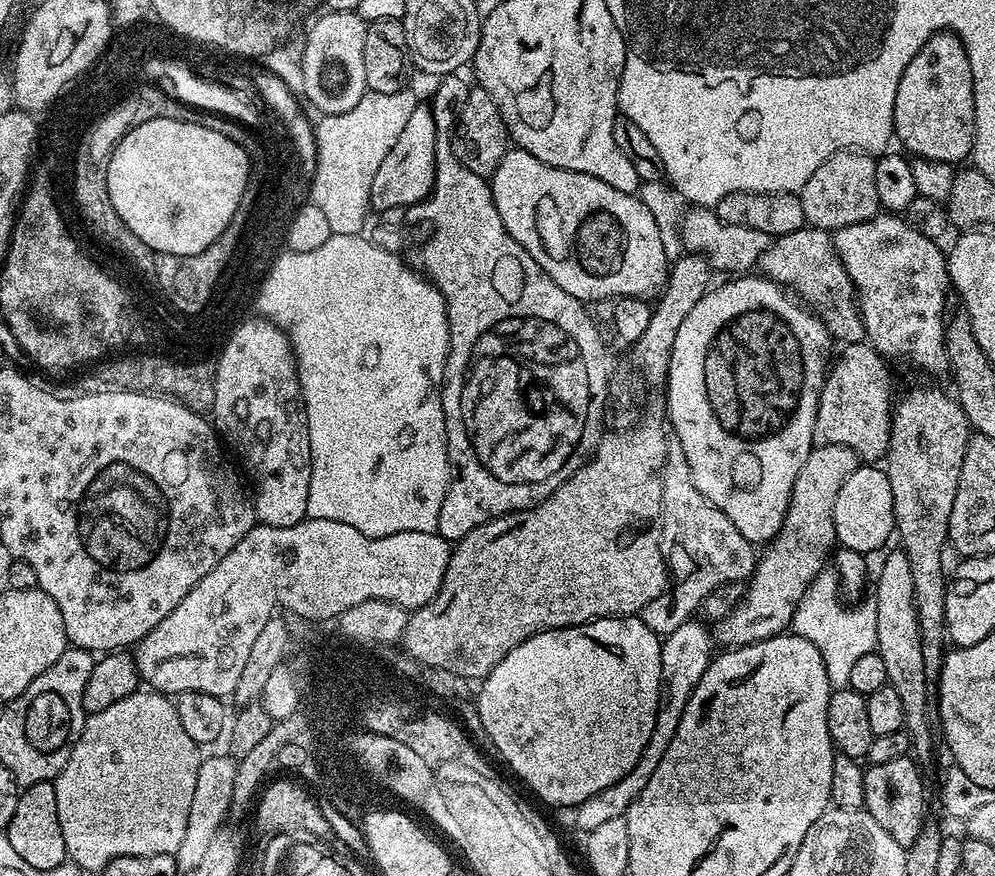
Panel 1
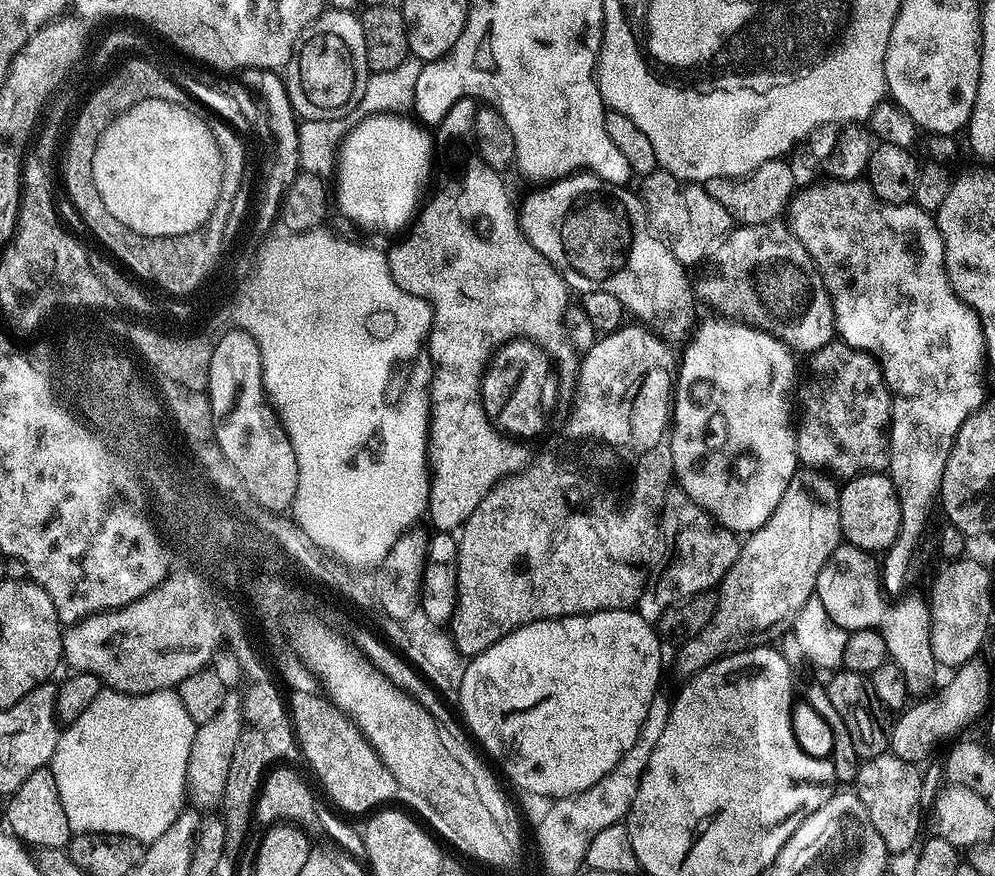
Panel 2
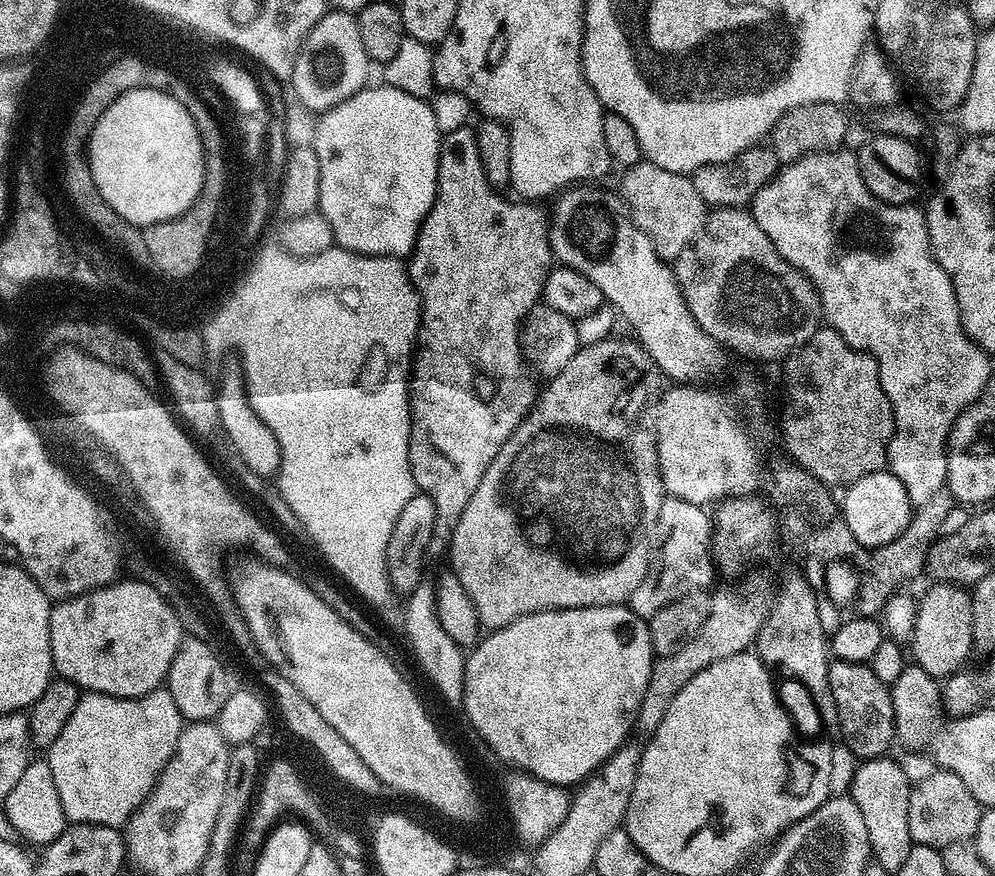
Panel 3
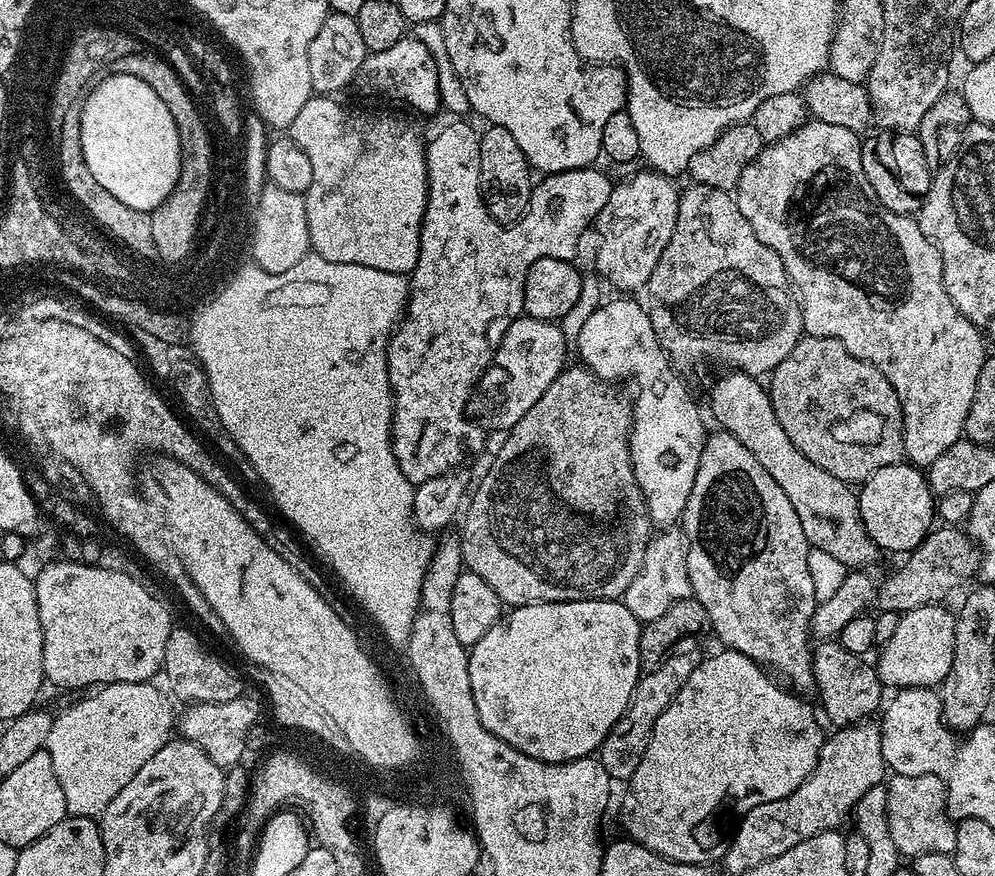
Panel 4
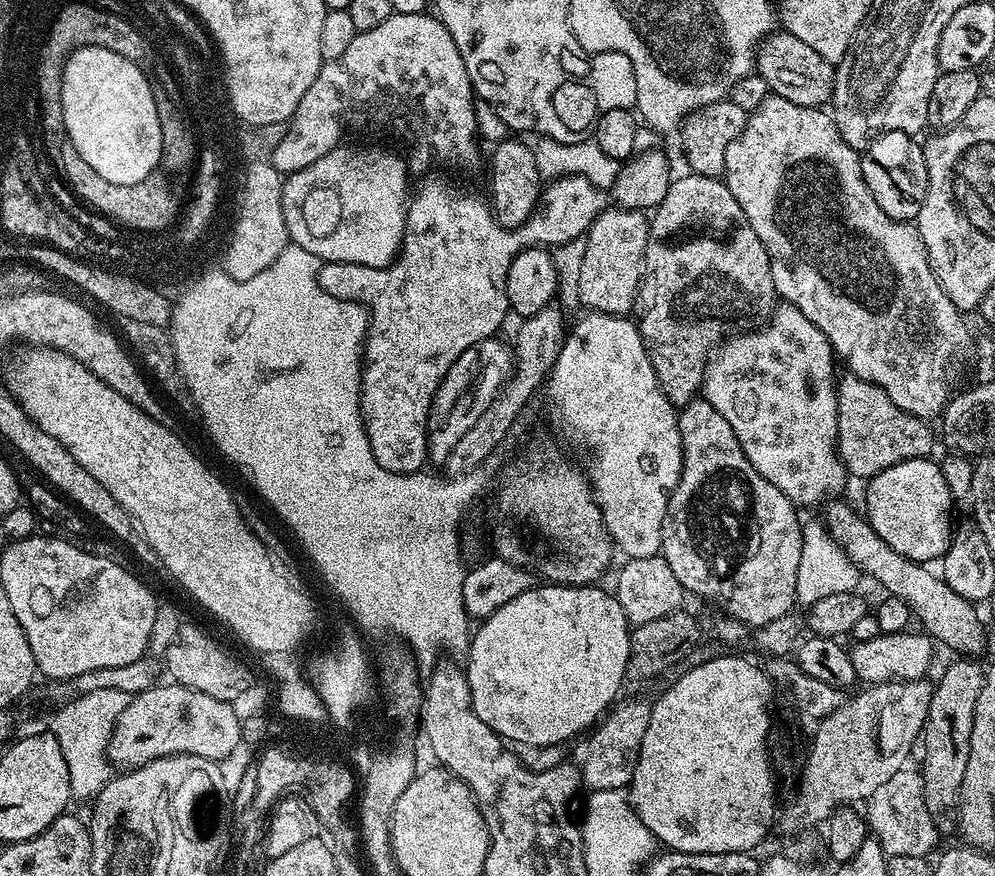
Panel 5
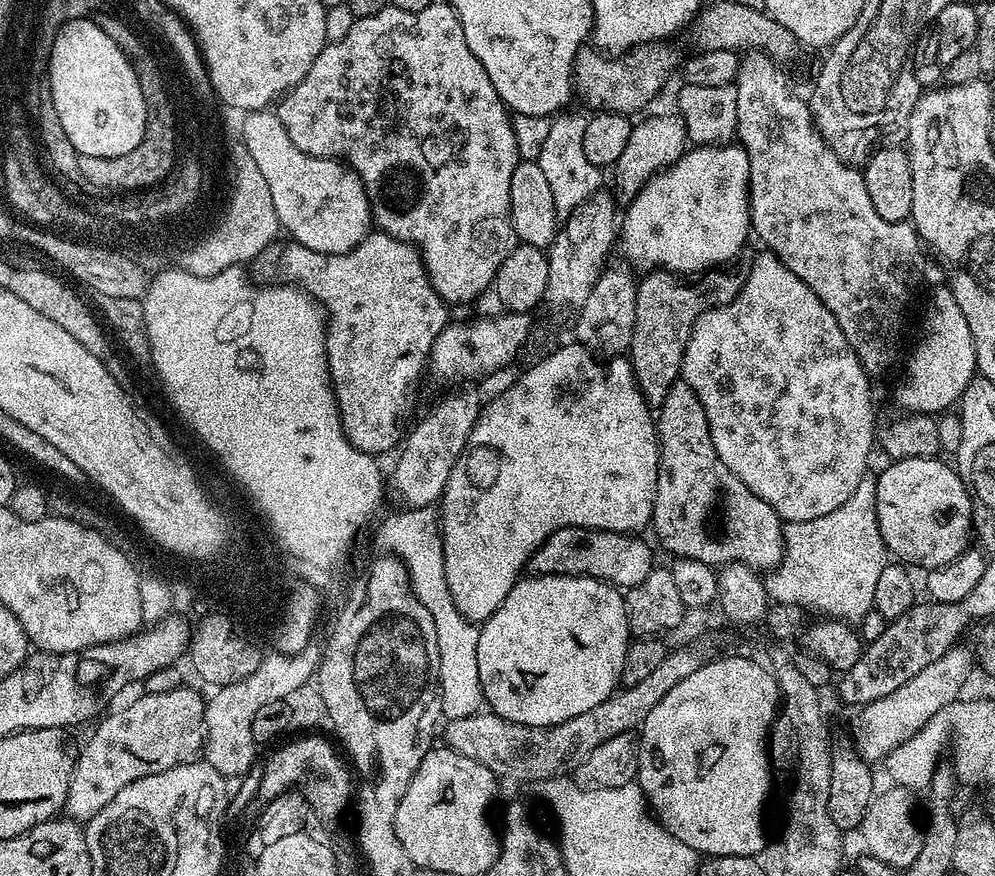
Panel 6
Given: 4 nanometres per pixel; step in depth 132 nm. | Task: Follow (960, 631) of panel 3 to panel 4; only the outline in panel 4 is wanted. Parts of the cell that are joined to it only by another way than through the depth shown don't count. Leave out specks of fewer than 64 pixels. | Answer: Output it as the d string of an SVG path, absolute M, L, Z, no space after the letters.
M943 603L927 604L903 613L894 635L879 645L880 657L874 660L874 667L885 689L935 689L943 684L953 661L956 625L955 615L951 611L948 613L944 607Z

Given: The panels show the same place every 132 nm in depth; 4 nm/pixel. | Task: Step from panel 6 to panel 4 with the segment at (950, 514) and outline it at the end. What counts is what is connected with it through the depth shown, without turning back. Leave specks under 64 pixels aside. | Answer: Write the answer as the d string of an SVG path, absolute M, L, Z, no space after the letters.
M901 462L882 466L859 485L860 517L866 526L866 534L876 547L888 552L913 552L927 537L937 519L936 502L928 477L914 464Z

